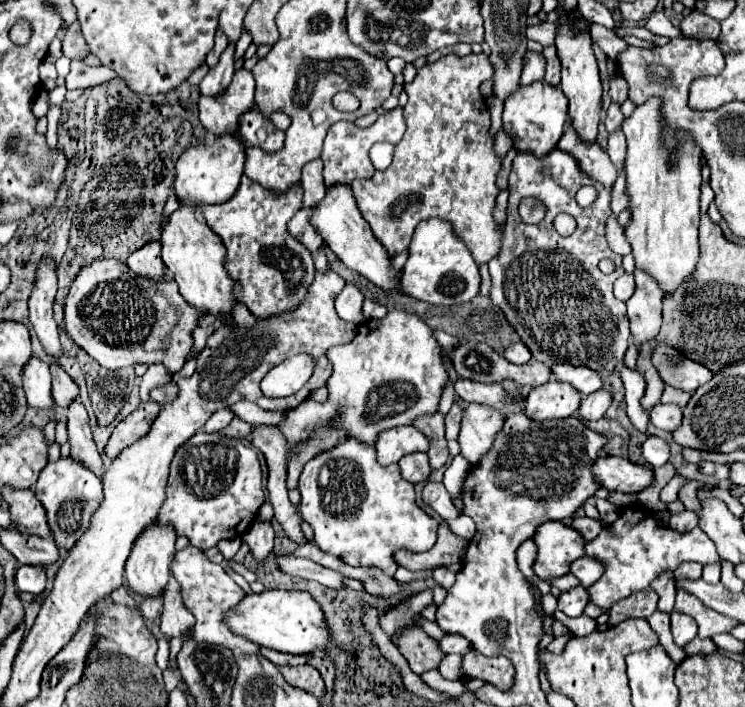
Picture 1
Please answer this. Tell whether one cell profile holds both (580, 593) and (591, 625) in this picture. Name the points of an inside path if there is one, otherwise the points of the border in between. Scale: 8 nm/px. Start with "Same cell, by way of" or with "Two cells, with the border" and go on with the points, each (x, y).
Two cells, with the border (558, 609), (561, 612), (563, 612), (563, 614), (566, 614), (571, 618), (576, 618), (577, 616), (583, 615), (584, 613)

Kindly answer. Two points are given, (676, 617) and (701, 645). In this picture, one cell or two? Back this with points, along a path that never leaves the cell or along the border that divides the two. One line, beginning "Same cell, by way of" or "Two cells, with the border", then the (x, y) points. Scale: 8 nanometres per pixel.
Two cells, with the border (684, 649), (685, 646), (687, 646), (687, 644), (689, 644), (691, 640), (694, 640), (696, 637), (698, 637)

